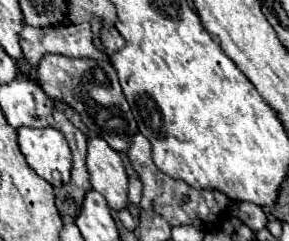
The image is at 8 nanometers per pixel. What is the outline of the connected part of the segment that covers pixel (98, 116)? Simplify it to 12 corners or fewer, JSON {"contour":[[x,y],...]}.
{"contour":[[49,53],[45,95],[127,151],[137,121],[109,61]]}

